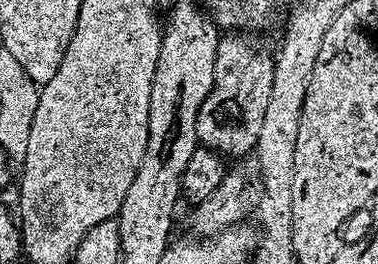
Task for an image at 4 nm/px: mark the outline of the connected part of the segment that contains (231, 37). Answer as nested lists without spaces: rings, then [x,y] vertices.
[[[228,32],[221,37],[214,64],[214,84],[198,112],[196,125],[199,145],[229,159],[236,158],[232,160],[243,159],[240,158],[243,154],[251,155],[255,151],[258,132],[262,128],[262,116],[266,116],[266,103],[270,101],[270,84],[274,84],[273,55],[267,54],[254,39],[247,38],[244,34],[247,33]]]

